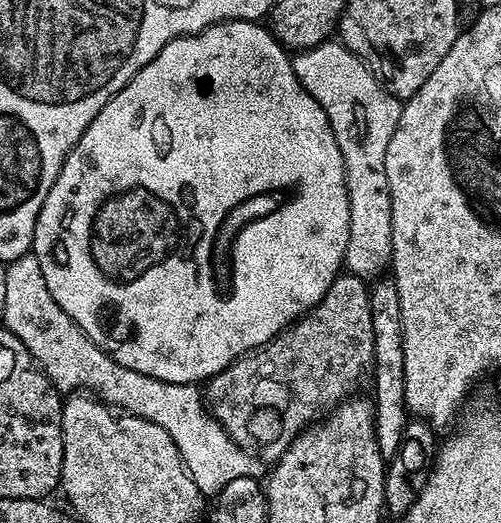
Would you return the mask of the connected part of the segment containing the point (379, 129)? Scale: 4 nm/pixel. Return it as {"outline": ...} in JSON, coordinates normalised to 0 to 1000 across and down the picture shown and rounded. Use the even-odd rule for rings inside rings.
{"outline":[[[651,78],[611,98],[595,98],[583,107],[589,147],[637,193],[645,216],[653,216],[653,231],[661,231],[661,247],[669,254],[669,270],[677,270],[677,285],[689,310],[689,344],[693,346],[693,377],[701,400],[701,430],[697,459],[689,478],[687,509],[695,524],[713,526],[731,537],[750,535],[770,524],[778,509],[784,478],[780,476],[780,361],[772,361],[772,270],[780,270],[780,254],[788,254],[788,239],[796,239],[796,216],[802,191],[790,189],[760,164],[760,155],[747,147],[719,109],[701,101],[679,78]]]}

